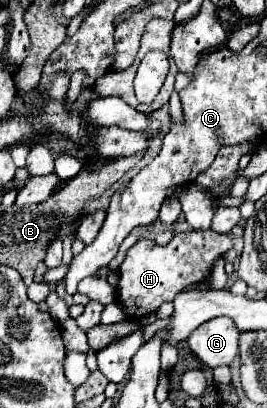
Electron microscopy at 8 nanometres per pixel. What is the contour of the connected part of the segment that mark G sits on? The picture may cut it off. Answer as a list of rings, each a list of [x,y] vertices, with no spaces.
[[[229,317],[209,319],[187,339],[189,349],[211,369],[229,365],[239,351],[239,329]]]

